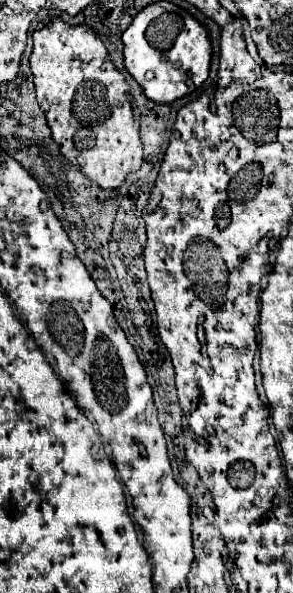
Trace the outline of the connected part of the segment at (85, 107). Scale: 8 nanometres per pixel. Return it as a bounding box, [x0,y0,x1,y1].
[31,17,143,189]

